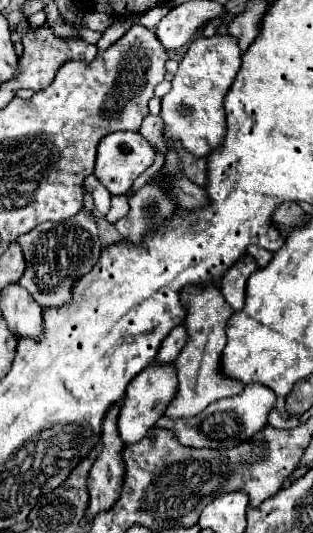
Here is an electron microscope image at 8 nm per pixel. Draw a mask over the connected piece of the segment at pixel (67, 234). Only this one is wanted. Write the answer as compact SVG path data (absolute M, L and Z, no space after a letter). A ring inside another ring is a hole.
M80 210L76 216L64 222L44 222L28 234L22 234L16 242L22 246L26 258L26 272L18 284L30 290L32 298L44 306L60 306L68 302L74 282L92 270L102 252L96 220L88 210Z

